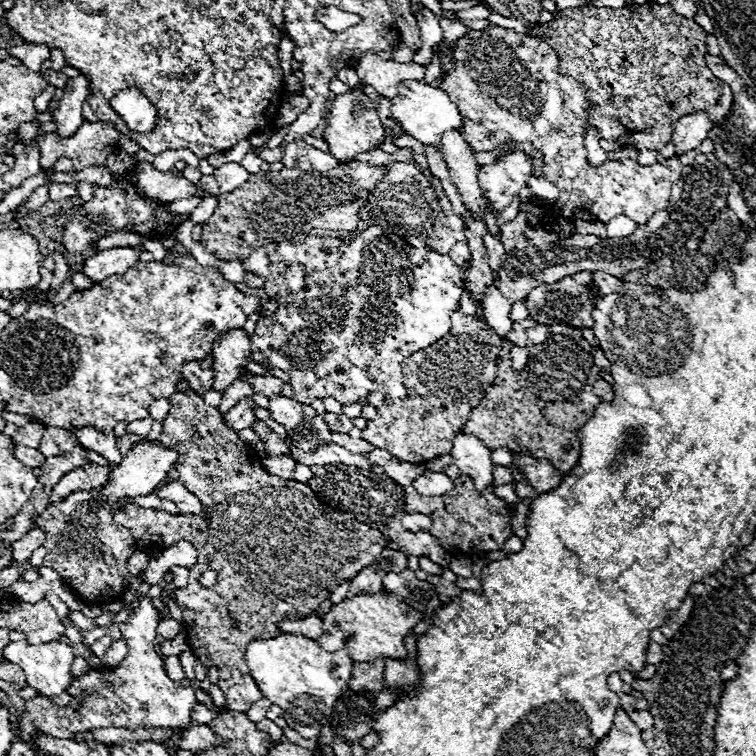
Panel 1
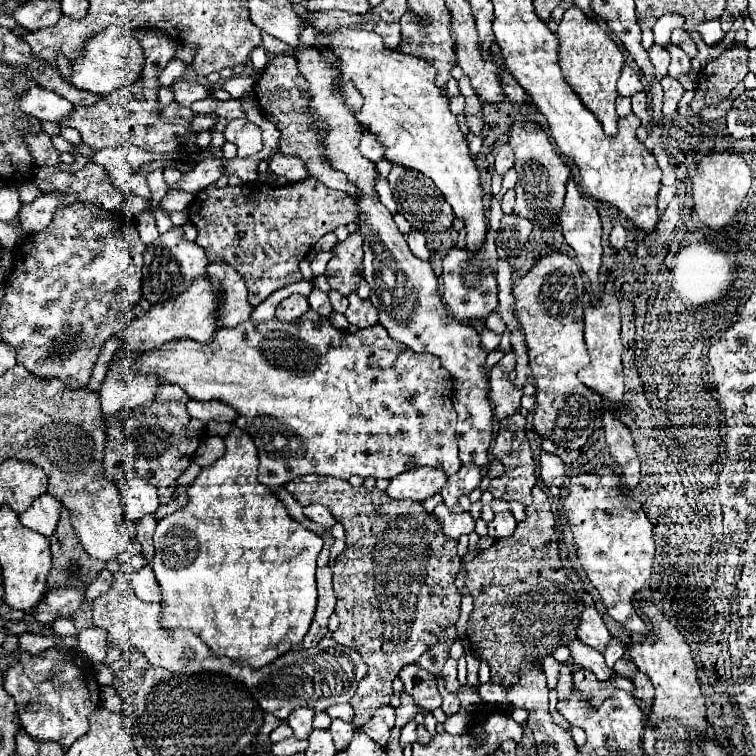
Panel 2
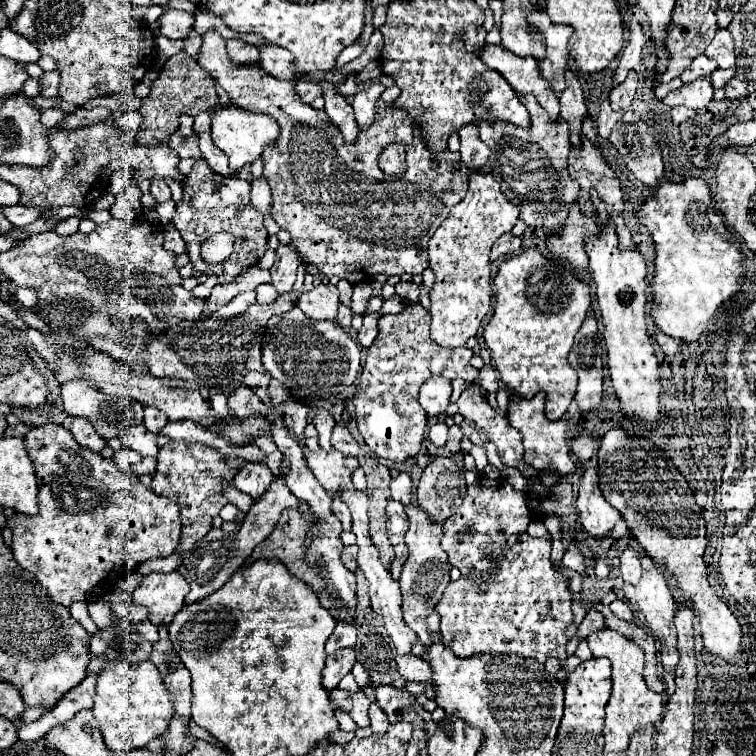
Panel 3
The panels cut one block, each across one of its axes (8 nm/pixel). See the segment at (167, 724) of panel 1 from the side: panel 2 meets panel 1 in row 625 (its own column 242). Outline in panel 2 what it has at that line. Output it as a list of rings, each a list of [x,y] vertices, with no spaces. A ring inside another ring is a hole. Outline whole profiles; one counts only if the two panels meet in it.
[[[244,118],[228,122],[228,126],[224,130],[224,138],[238,148],[240,158],[248,158],[252,154],[258,154],[264,146],[260,126],[248,122]]]

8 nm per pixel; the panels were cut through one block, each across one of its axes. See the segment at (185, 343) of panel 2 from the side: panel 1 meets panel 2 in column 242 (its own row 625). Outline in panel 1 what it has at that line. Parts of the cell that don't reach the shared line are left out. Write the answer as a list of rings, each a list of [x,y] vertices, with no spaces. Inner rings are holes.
[[[382,590],[374,594],[356,594],[352,598],[344,598],[340,604],[334,604],[330,608],[330,612],[322,620],[322,634],[318,638],[318,644],[322,644],[322,648],[326,648],[328,652],[346,648],[354,662],[370,662],[376,658],[406,660],[404,638],[422,618],[422,612],[414,610],[390,592]]]

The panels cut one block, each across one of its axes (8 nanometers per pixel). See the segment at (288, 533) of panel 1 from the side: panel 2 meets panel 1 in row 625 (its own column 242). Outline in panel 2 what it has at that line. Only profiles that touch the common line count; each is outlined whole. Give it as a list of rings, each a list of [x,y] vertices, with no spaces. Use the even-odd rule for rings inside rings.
[[[304,178],[302,182],[294,182],[288,186],[224,186],[216,188],[214,184],[204,188],[198,198],[188,208],[190,222],[198,228],[196,242],[206,250],[210,262],[224,262],[232,266],[248,286],[248,302],[250,306],[258,306],[272,292],[280,290],[286,284],[302,280],[298,264],[306,258],[310,248],[324,236],[326,232],[338,228],[340,224],[350,224],[358,220],[358,208],[354,200],[346,192],[332,190],[318,182],[316,178]]]

